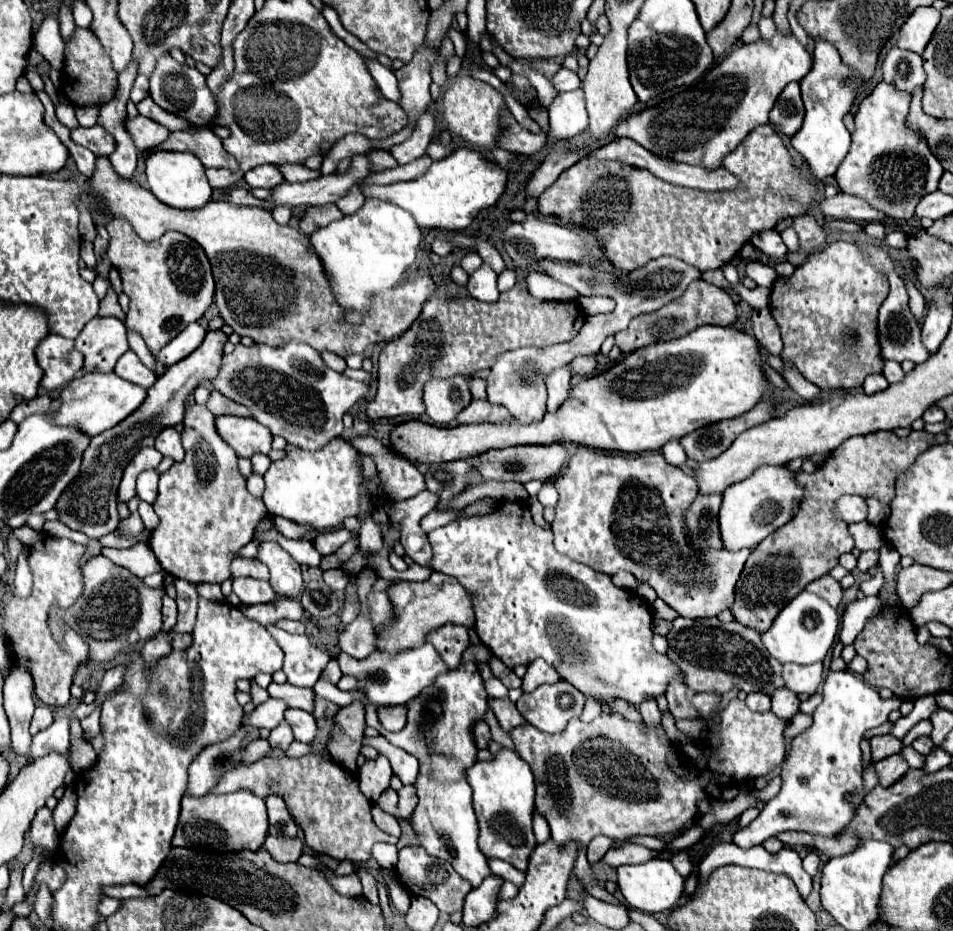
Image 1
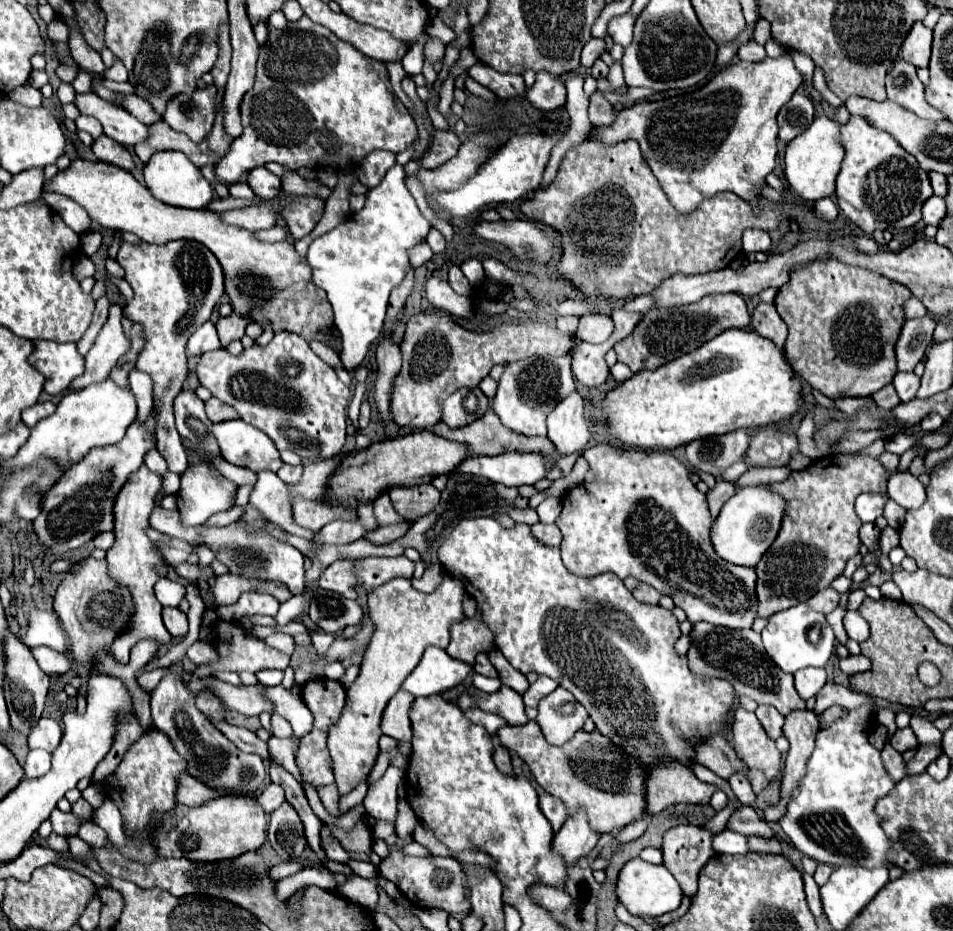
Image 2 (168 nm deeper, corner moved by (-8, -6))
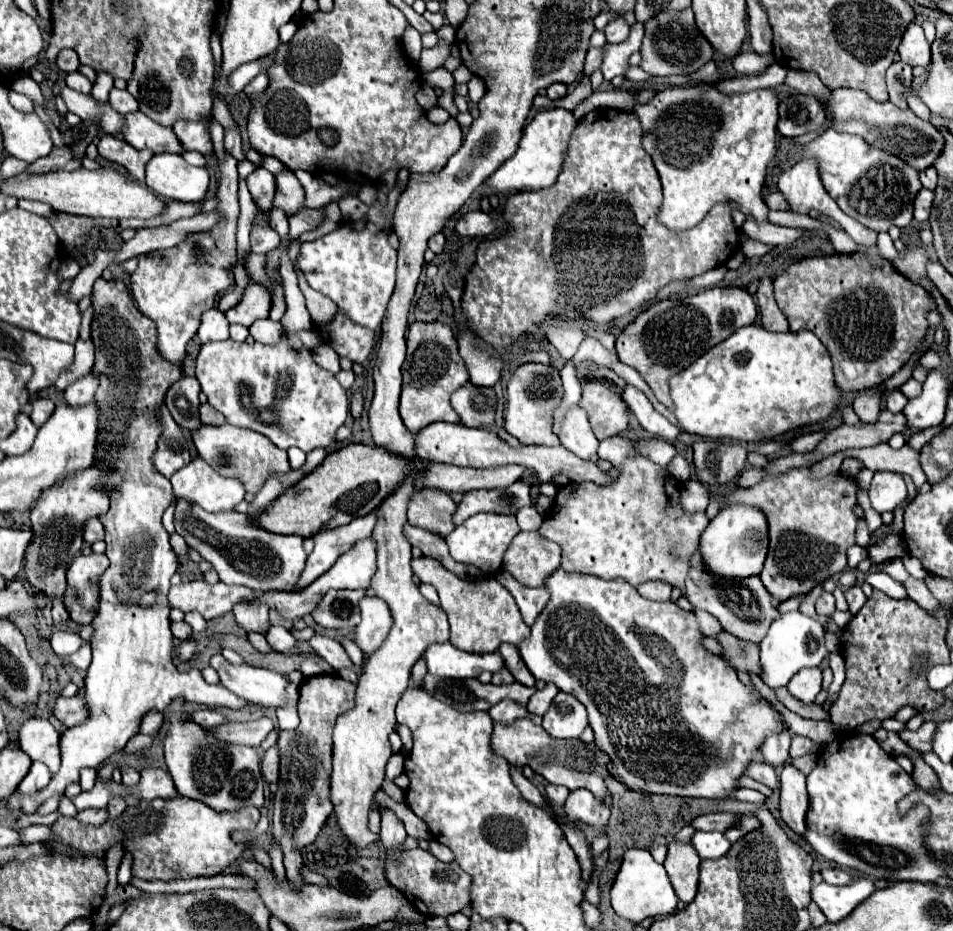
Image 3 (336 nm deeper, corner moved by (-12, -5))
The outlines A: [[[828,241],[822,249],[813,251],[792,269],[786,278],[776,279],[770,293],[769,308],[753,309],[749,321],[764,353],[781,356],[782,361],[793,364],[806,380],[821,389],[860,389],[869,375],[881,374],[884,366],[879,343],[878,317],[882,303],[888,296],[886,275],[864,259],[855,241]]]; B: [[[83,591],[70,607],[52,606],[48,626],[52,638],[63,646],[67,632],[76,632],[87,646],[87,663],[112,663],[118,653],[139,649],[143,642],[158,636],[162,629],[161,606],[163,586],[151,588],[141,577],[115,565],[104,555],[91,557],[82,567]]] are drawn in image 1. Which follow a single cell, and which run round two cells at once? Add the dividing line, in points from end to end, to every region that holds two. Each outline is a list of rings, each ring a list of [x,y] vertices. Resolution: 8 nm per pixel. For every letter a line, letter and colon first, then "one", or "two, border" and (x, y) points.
A: two, border (769, 307), (771, 316), (780, 330), (782, 341), (781, 355)
B: one

